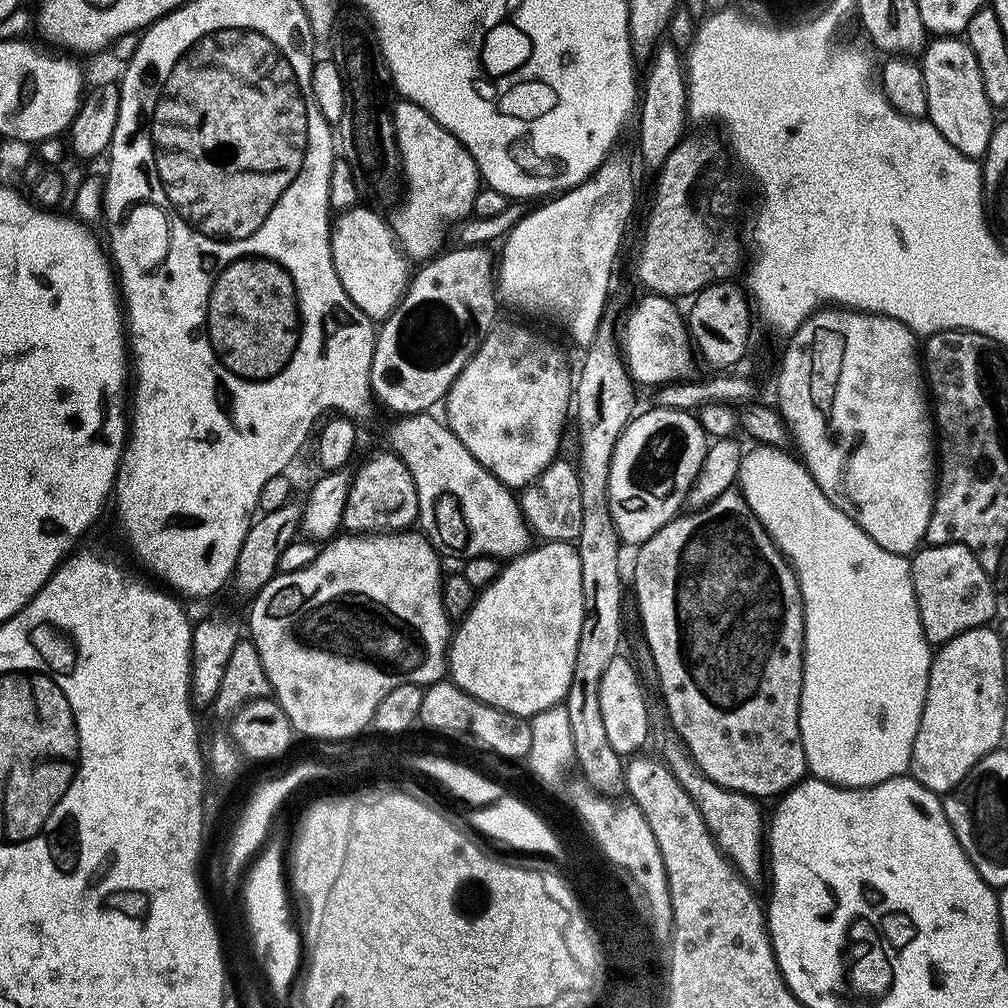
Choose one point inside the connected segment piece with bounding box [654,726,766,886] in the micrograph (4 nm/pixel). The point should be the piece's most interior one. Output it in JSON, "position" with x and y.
{"position":[734,820]}

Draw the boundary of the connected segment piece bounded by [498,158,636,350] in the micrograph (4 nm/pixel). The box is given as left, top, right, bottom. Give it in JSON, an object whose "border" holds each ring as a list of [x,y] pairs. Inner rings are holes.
{"border":[[[609,158],[604,165],[589,178],[584,180],[576,188],[570,188],[567,192],[561,192],[545,199],[541,208],[533,207],[519,222],[516,223],[507,236],[502,241],[500,256],[498,252],[498,296],[512,308],[517,308],[520,312],[533,312],[536,316],[545,316],[548,320],[553,320],[556,324],[561,324],[568,331],[568,336],[580,347],[580,350],[588,349],[594,342],[595,334],[598,332],[600,320],[606,313],[608,304],[608,291],[612,288],[612,271],[616,268],[616,255],[620,252],[620,243],[624,240],[624,227],[628,224],[628,219],[632,216],[632,211],[636,208],[636,192],[632,189],[632,168],[624,160]]]}

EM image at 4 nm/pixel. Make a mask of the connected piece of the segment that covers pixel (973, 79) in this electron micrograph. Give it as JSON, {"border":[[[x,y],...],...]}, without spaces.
{"border":[[[959,35],[941,36],[927,45],[922,56],[922,67],[928,107],[926,119],[935,126],[938,134],[942,134],[942,138],[946,138],[946,142],[950,142],[950,146],[954,146],[954,150],[979,161],[990,146],[994,109],[986,98],[982,70],[978,70],[978,58],[974,58],[974,50],[970,50],[967,39]]]}

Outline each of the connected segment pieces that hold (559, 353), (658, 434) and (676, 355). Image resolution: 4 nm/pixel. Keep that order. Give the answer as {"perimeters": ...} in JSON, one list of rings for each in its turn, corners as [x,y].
{"perimeters":[[[[502,324],[493,327],[470,362],[466,362],[462,374],[458,374],[450,386],[442,401],[442,416],[458,442],[462,442],[462,446],[466,446],[466,450],[470,450],[470,454],[490,470],[490,474],[513,490],[523,490],[557,459],[560,435],[564,432],[564,415],[570,412],[574,380],[572,376],[568,377],[564,352],[558,345],[520,324]]],[[[653,406],[649,412],[633,415],[621,432],[610,458],[608,482],[608,508],[619,539],[625,545],[639,546],[647,542],[662,526],[681,515],[688,499],[688,491],[698,478],[703,459],[706,458],[710,437],[691,411]]],[[[644,294],[618,328],[618,345],[629,375],[637,385],[666,385],[691,377],[694,345],[685,317],[667,296]]]]}

